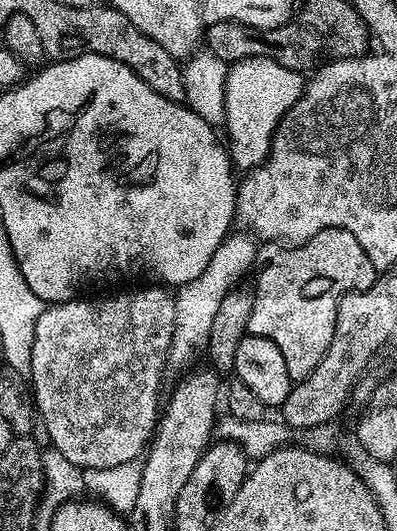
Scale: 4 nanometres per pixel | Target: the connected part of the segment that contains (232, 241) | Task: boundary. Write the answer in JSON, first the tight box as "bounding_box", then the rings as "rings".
{"bounding_box":[169,233,256,363],"rings":[[[250,233],[243,235],[228,234],[223,244],[217,249],[217,253],[209,261],[207,271],[197,277],[197,281],[189,281],[177,291],[177,306],[179,312],[175,318],[175,332],[169,352],[169,359],[174,363],[187,363],[195,355],[198,347],[204,348],[209,337],[209,329],[213,329],[213,317],[225,298],[225,293],[233,289],[240,282],[239,279],[255,263],[256,236]]]}

